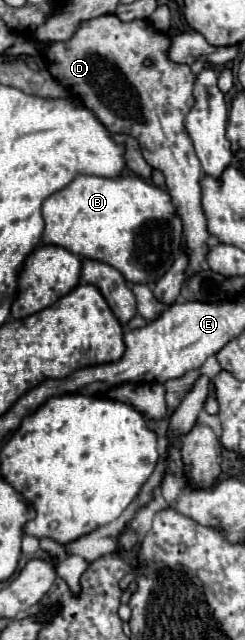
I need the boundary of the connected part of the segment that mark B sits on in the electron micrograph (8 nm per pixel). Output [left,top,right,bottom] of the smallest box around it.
[42,175,182,283]

